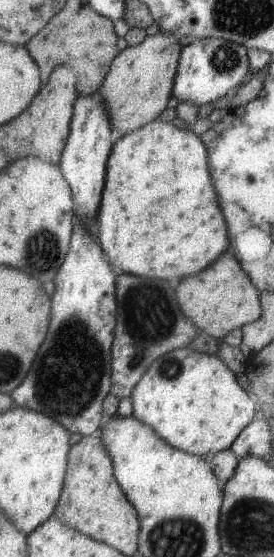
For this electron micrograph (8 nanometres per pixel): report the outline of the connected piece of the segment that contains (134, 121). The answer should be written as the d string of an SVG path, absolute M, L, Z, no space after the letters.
M157 31L155 34L146 35L137 45L118 51L112 59L98 92L107 108L113 140L152 122L165 109L166 102L171 98L181 49L178 39L172 33Z

